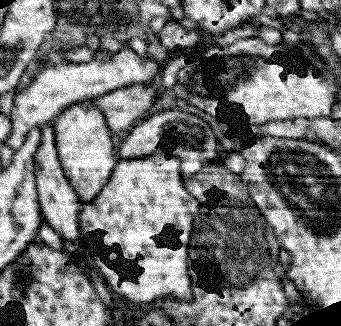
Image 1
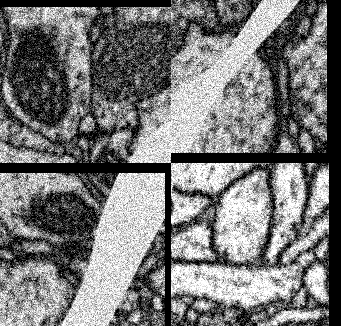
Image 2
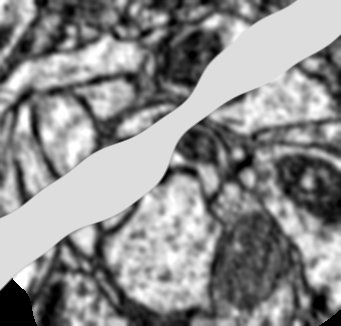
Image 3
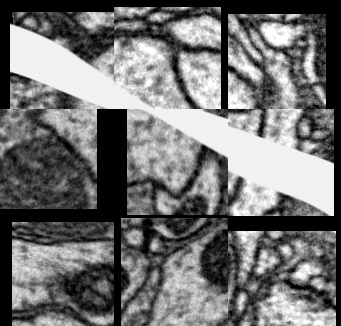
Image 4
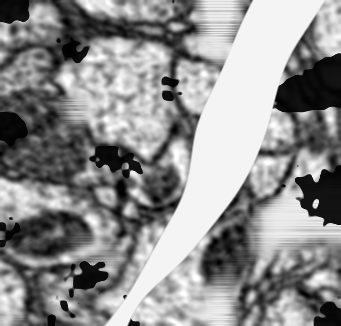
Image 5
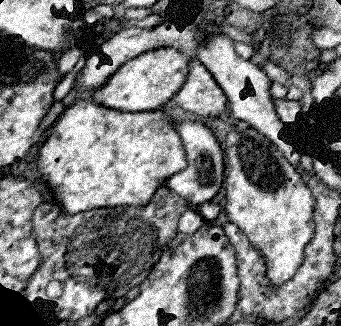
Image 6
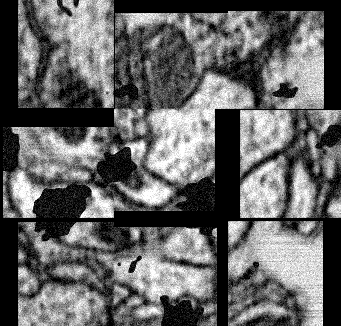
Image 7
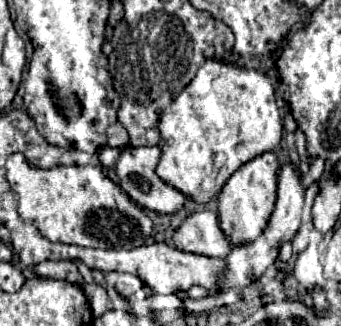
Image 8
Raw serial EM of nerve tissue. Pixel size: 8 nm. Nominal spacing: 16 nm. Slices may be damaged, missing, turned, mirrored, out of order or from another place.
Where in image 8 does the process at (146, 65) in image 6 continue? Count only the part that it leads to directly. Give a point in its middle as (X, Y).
(245, 203)

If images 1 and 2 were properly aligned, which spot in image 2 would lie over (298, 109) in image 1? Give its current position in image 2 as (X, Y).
(12, 152)

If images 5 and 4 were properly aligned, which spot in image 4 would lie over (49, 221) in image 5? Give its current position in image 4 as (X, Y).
(97, 274)

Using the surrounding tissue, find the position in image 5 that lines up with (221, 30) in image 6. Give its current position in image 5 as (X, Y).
(331, 160)

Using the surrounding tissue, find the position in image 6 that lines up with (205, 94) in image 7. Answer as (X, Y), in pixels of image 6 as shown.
(90, 197)

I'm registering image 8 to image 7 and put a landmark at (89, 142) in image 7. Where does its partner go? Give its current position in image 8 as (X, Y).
(87, 124)

